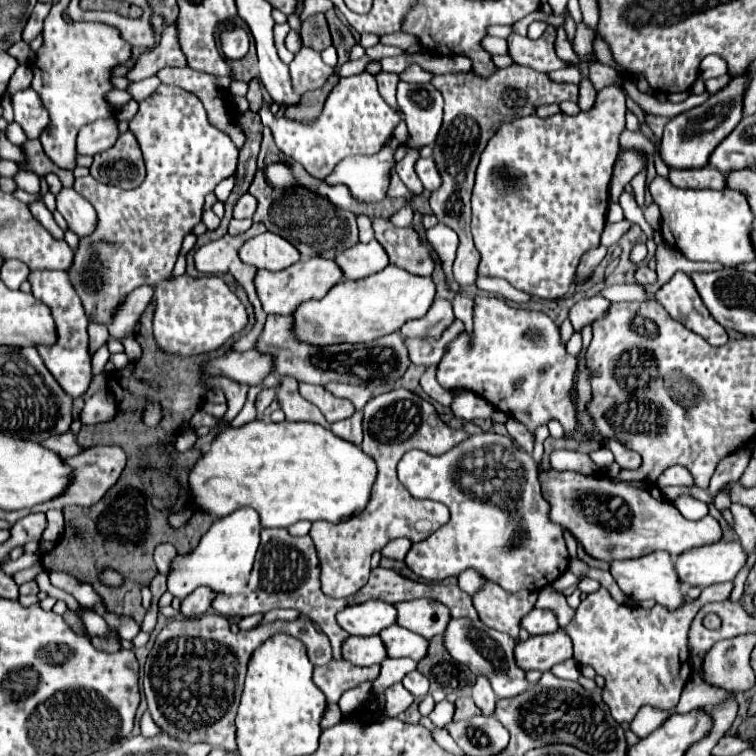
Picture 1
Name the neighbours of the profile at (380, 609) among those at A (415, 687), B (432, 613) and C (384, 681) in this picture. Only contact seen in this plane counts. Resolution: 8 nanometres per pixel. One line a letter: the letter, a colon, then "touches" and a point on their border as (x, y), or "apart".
A: apart
B: touches (396, 613)
C: apart

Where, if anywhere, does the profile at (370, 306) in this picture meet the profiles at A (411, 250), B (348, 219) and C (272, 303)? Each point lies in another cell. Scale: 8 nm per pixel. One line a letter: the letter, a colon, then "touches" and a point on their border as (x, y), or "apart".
A: touches (408, 272)
B: apart
C: touches (317, 299)

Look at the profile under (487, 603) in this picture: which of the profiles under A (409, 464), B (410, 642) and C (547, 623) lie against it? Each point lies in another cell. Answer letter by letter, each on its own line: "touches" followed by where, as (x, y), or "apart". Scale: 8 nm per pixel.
A: touches (506, 589)
B: apart
C: touches (524, 616)

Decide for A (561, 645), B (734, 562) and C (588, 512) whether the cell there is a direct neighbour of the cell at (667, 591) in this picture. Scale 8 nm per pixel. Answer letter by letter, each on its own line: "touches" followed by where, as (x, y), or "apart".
A: apart
B: touches (677, 574)
C: touches (644, 555)

